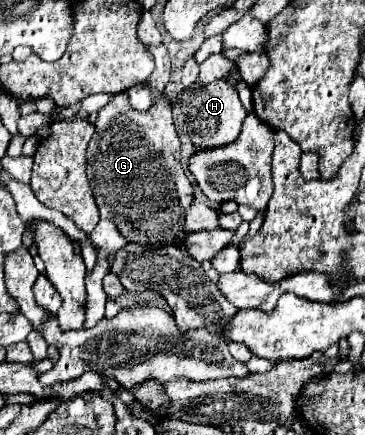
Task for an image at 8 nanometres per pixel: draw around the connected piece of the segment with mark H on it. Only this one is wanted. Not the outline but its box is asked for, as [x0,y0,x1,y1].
[181,80,247,148]

